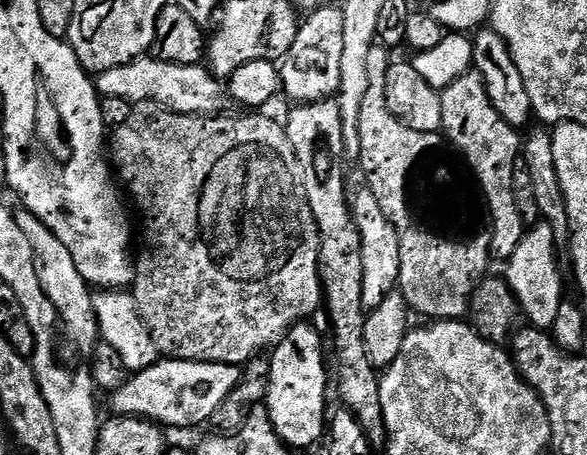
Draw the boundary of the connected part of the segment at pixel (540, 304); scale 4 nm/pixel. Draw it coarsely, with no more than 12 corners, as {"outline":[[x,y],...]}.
{"outline":[[538,221],[509,252],[504,278],[531,327],[564,301],[552,229]]}

